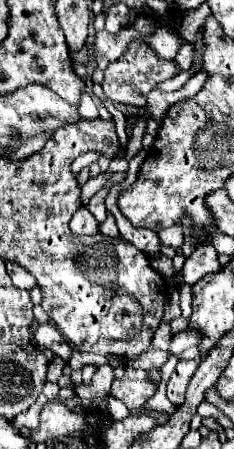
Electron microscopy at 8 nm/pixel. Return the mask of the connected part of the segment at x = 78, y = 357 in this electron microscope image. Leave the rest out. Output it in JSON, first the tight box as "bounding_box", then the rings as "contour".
{"bounding_box":[68,349,108,370],"contour":[[[74,349],[68,363],[72,370],[77,370],[82,369],[83,366],[88,364],[99,366],[108,363],[108,357],[97,353],[89,353]]]}

